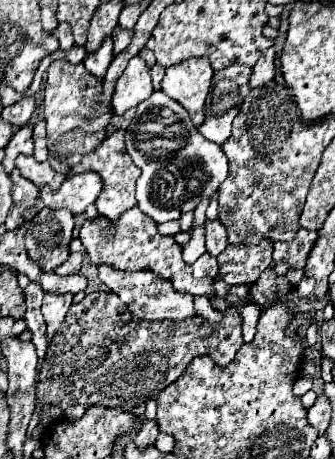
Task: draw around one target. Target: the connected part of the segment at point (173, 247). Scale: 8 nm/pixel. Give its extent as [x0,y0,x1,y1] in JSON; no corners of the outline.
[80,206,216,300]

